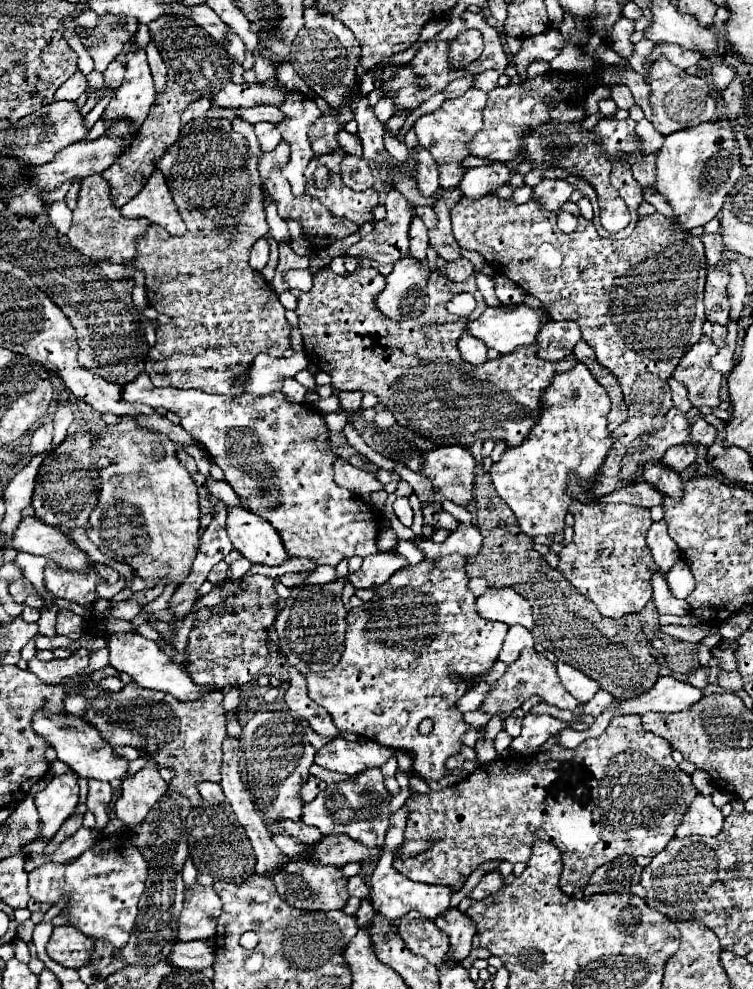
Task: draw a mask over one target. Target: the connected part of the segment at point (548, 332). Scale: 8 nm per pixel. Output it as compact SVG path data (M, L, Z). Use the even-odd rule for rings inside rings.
M549 320L537 338L539 356L543 360L563 360L573 352L579 340L581 330L575 320L563 320L563 322Z

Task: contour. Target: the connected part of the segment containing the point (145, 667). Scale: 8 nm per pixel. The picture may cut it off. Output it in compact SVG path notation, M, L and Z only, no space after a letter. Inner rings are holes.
M133 632L111 634L107 640L109 640L107 642L107 646L109 646L109 664L119 672L127 672L143 688L175 694L175 698L181 700L181 702L193 702L193 700L199 700L199 698L219 690L215 686L195 684L191 674L187 672L187 666L179 664L179 662L173 662L165 652L159 650L157 642L153 642L153 640L147 640L139 634L133 634Z

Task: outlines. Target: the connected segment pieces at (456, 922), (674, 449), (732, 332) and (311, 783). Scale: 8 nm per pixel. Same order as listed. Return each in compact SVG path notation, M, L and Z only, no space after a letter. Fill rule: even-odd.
M447 908L433 922L449 936L453 948L449 950L449 954L455 954L455 958L463 960L471 952L471 938L477 932L475 920L461 912L459 908Z
M679 444L679 446L671 446L665 456L663 456L663 464L671 466L673 470L681 472L685 470L693 460L697 458L697 446L695 444Z
M729 322L727 324L727 338L725 338L725 346L717 352L717 356L713 358L711 362L711 368L715 372L721 372L723 378L729 376L729 372L733 370L735 362L733 362L733 356L735 356L735 340L737 340L737 322Z
M309 776L307 784L305 784L303 790L301 790L301 794L303 794L303 802L311 802L311 800L313 800L325 786L327 786L327 784L325 784L323 780L317 780L315 776Z

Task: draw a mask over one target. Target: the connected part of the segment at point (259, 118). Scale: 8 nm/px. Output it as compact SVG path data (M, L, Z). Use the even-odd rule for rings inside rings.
M255 106L255 108L247 108L241 112L235 112L237 116L241 116L243 120L257 124L257 122L271 122L271 124L281 124L283 122L283 112L277 106Z

